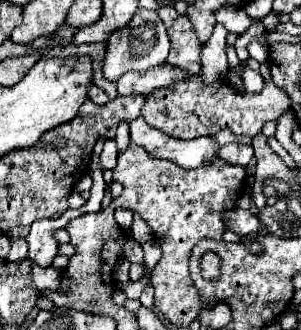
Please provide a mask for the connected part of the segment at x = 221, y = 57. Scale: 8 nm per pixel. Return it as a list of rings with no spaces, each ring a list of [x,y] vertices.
[[[217,23],[213,29],[211,39],[203,45],[203,53],[201,53],[201,65],[205,69],[215,69],[215,67],[225,67],[227,65],[227,55],[225,55],[225,37],[227,37],[227,29]]]

